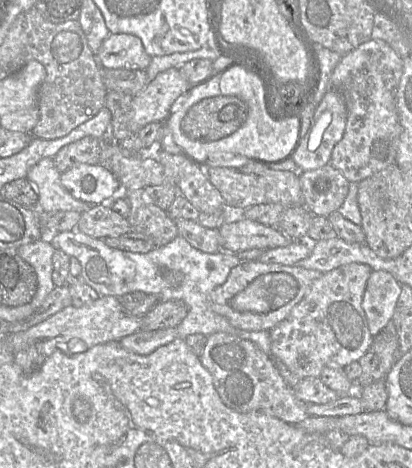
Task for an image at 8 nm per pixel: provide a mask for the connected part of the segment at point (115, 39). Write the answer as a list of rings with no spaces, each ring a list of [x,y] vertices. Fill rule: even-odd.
[[[110,33],[102,43],[98,57],[106,69],[146,70],[152,60],[141,39],[125,33]]]

